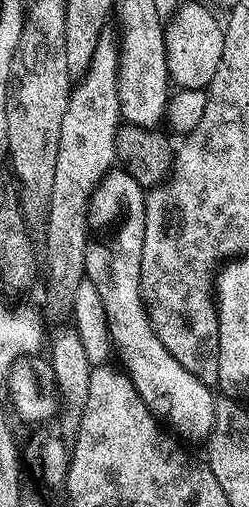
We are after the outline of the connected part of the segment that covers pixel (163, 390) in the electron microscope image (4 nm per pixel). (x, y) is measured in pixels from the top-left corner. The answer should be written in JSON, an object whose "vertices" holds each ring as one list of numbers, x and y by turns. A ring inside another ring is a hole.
{"vertices":[[109,171,94,186,89,195,89,211,87,214,88,237,85,242,85,276,99,291,99,299,103,299,103,311,107,319,107,331,116,360,120,368,135,383,135,391,147,403,147,407,157,416,162,426,168,427,178,438,186,442,209,440,209,432,215,423,215,393,208,385,204,385,159,339,159,335,151,327,149,316,145,311,145,301,141,298,141,264,143,263,143,231,145,230,145,194,146,190,124,171]]}

